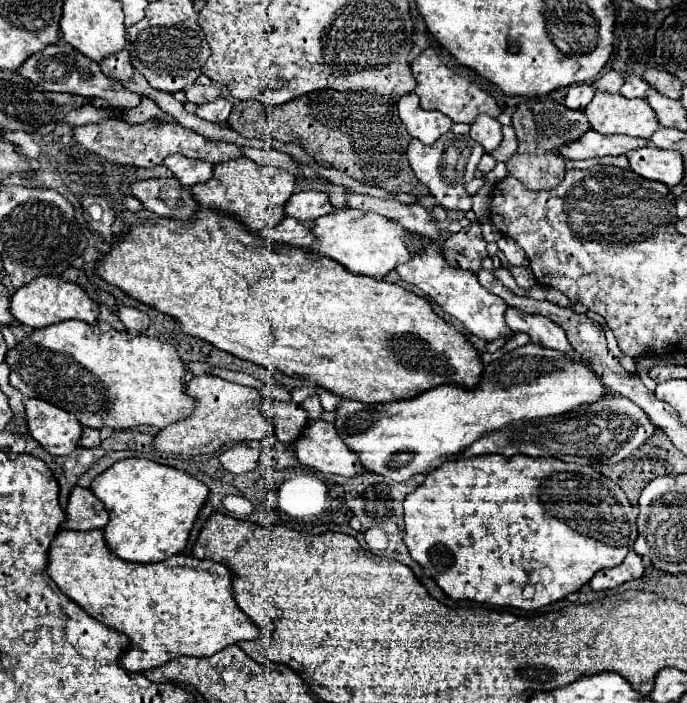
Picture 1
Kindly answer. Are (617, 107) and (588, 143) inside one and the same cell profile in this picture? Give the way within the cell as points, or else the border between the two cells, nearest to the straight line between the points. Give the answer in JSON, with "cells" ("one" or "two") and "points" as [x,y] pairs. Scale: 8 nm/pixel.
{"cells":"two","points":[[592,130],[606,135],[618,134],[627,135],[635,138],[649,139]]}

